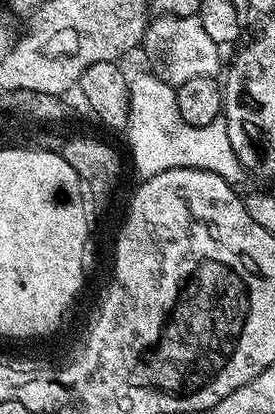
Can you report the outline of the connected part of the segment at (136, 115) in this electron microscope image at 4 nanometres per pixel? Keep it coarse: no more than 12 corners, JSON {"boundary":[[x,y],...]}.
{"boundary":[[130,78],[125,135],[146,179],[170,169],[239,183],[221,119],[185,123],[175,89]]}

